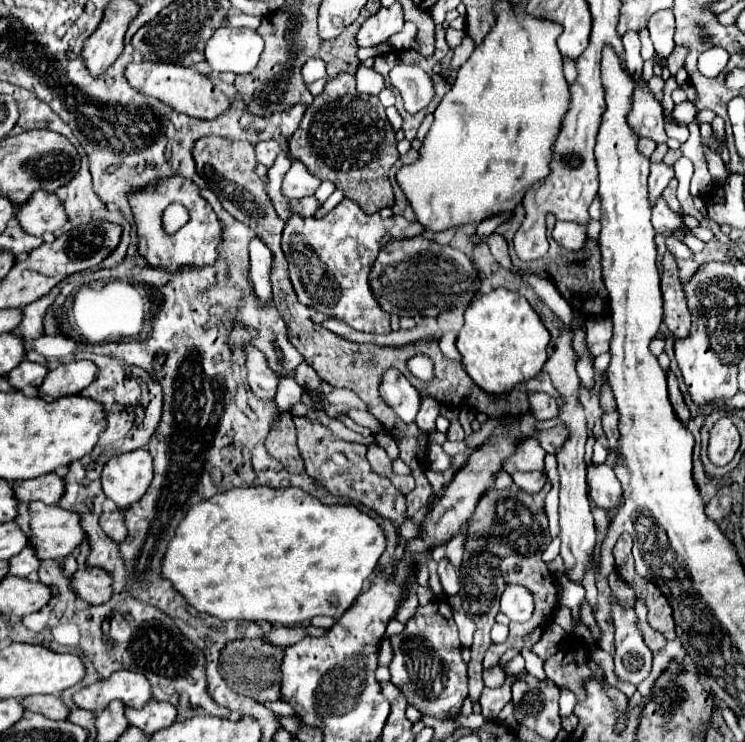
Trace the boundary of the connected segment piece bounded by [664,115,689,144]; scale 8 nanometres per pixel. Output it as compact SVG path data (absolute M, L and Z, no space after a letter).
M664 115L664 122L665 122L665 131L669 137L675 138L681 144L684 143L689 136L688 127L684 124L675 125L668 122L668 119Z

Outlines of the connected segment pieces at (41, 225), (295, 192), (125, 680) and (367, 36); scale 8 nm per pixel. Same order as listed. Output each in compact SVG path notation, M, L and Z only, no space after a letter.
M40 190L38 194L32 194L26 204L18 206L16 220L26 234L42 236L52 234L56 228L66 224L66 214L56 194L46 194Z
M292 160L292 166L290 166L290 170L288 170L286 178L284 178L284 186L282 186L284 188L282 192L286 194L286 198L300 200L304 196L312 196L318 186L320 186L320 180L314 178L306 170L306 166L300 166L298 162Z
M118 670L110 678L98 680L72 696L78 708L90 712L102 712L112 700L120 700L128 708L142 708L150 698L150 682L142 674L126 670Z
M394 2L388 8L380 8L374 16L370 16L356 34L356 44L360 48L376 46L384 42L388 36L400 32L404 28L404 14L402 8L398 8L398 2Z

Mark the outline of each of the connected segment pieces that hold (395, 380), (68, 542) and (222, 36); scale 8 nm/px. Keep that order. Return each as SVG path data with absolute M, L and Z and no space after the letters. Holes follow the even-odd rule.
M388 368L380 382L382 400L404 420L414 422L418 414L418 390L396 368Z
M18 502L18 516L14 518L14 522L18 522L20 530L28 538L28 546L36 550L36 556L40 560L60 560L68 556L76 546L82 544L82 528L78 526L80 518L74 512L62 510L56 504L46 506L44 502L30 502L28 512L26 512L26 504ZM26 522L28 522L28 530L26 530Z
M222 26L206 44L204 56L212 72L248 74L258 64L264 42L256 30Z

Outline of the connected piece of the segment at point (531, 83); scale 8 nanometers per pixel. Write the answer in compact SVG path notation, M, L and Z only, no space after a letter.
M498 2L498 22L494 26L494 30L490 30L490 34L484 38L482 46L474 48L472 56L468 58L468 62L458 70L456 82L452 84L450 92L444 94L442 102L438 104L436 112L434 112L434 122L432 128L428 130L422 148L420 148L420 158L412 164L402 166L396 172L396 182L402 188L406 200L410 202L414 214L416 214L416 222L420 222L424 226L424 230L428 232L444 232L448 228L458 228L464 224L480 224L482 220L490 218L490 216L498 216L504 212L514 212L514 208L518 204L522 204L522 198L526 194L526 190L530 186L534 186L536 182L544 180L546 176L550 176L550 162L552 162L552 146L562 130L562 120L564 114L570 108L570 94L568 94L568 84L564 80L564 72L562 72L562 56L558 54L558 34L562 34L562 26L554 26L554 22L538 22L538 18L526 18L526 14L522 12L514 12L514 10L506 10L506 2Z

